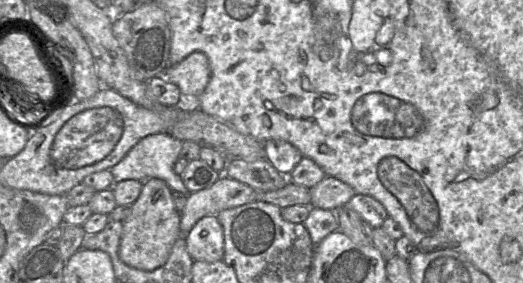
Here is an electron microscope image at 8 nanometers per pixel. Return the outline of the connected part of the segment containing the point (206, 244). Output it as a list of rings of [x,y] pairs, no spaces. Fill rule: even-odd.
[[[207,215],[199,219],[184,237],[187,251],[194,261],[223,260],[224,235],[216,215]]]

